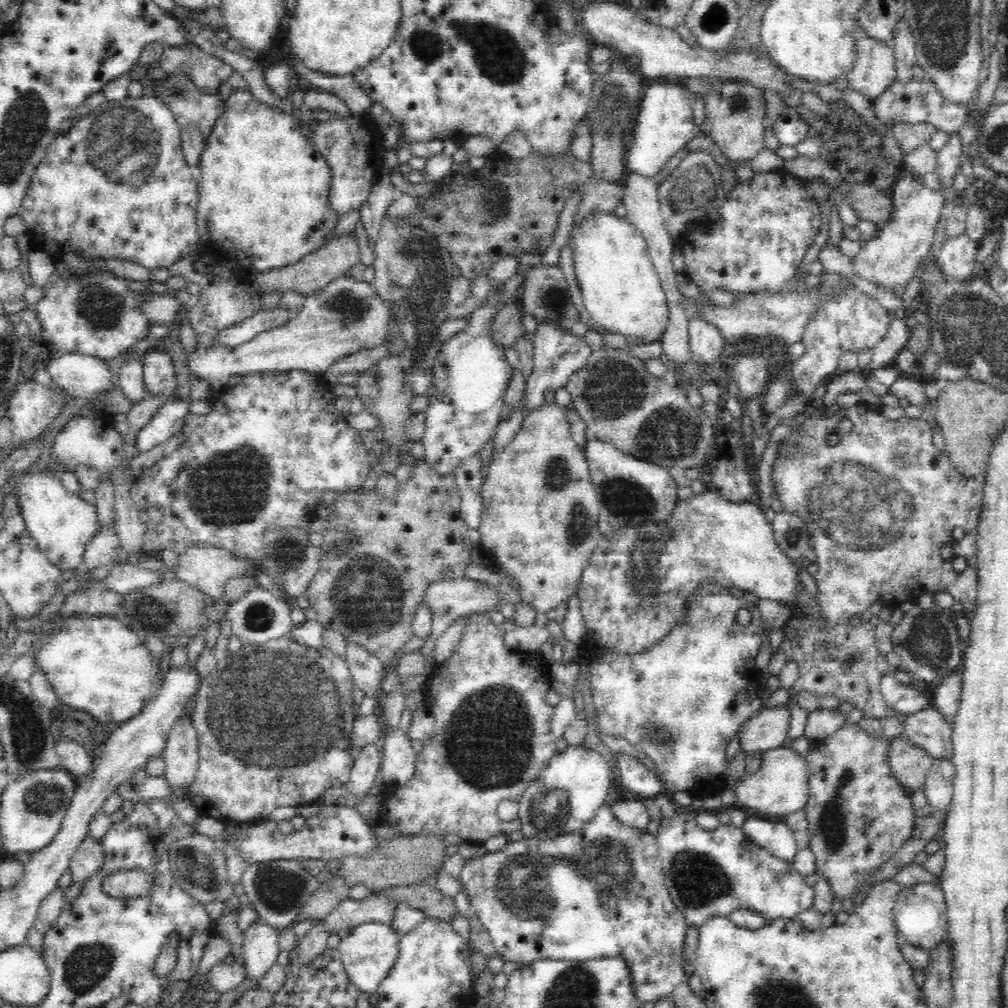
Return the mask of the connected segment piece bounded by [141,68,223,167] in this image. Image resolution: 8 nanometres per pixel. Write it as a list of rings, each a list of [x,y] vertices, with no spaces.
[[[161,68],[162,74],[160,76],[146,75],[146,84],[142,86],[142,96],[154,97],[160,101],[162,105],[166,105],[172,114],[174,123],[178,128],[180,135],[180,148],[183,152],[183,157],[186,162],[193,167],[194,162],[198,160],[198,154],[204,146],[204,138],[215,124],[215,119],[219,116],[222,107],[222,98],[218,92],[208,90],[198,86],[192,80],[192,74],[186,70],[178,70],[178,72],[170,72]]]

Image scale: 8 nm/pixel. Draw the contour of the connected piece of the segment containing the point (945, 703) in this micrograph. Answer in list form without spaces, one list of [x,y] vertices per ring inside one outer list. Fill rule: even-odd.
[[[959,667],[950,668],[944,680],[938,684],[932,696],[933,704],[946,720],[952,721],[956,714],[961,694],[961,675]]]

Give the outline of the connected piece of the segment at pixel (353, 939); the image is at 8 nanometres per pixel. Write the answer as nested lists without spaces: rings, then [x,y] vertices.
[[[362,922],[351,926],[350,930],[350,934],[340,942],[344,972],[360,993],[375,994],[379,983],[395,964],[399,937],[384,922]]]

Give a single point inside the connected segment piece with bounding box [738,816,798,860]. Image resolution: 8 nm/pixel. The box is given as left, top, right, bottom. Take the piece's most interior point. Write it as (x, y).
(775, 836)

